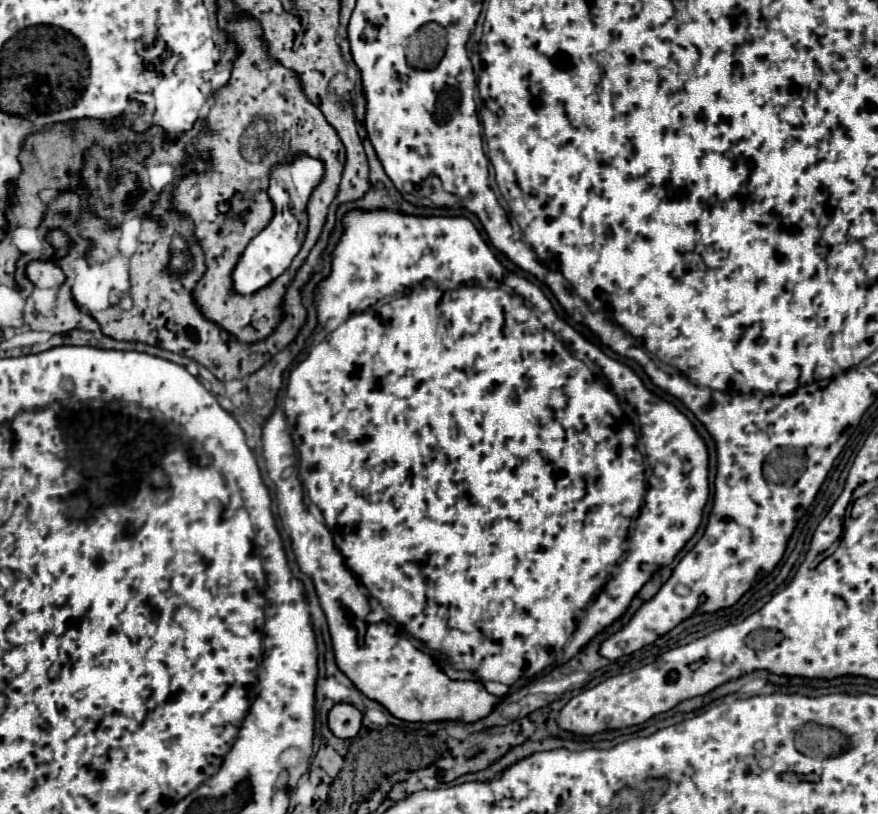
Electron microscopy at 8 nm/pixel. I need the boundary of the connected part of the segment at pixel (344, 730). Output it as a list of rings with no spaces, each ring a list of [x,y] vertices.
[[[337,703],[329,711],[329,729],[339,739],[351,739],[361,729],[361,711],[349,703]]]

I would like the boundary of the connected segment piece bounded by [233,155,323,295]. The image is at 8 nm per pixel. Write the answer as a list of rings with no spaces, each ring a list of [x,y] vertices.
[[[301,155],[293,165],[277,165],[277,173],[271,173],[271,185],[269,185],[269,197],[275,205],[275,215],[257,237],[251,239],[245,253],[241,255],[235,271],[233,271],[233,287],[241,295],[249,295],[267,283],[271,283],[275,277],[279,277],[297,255],[305,231],[307,231],[307,213],[305,203],[311,195],[311,191],[319,185],[323,175],[323,163],[317,159],[311,159],[307,155]]]

